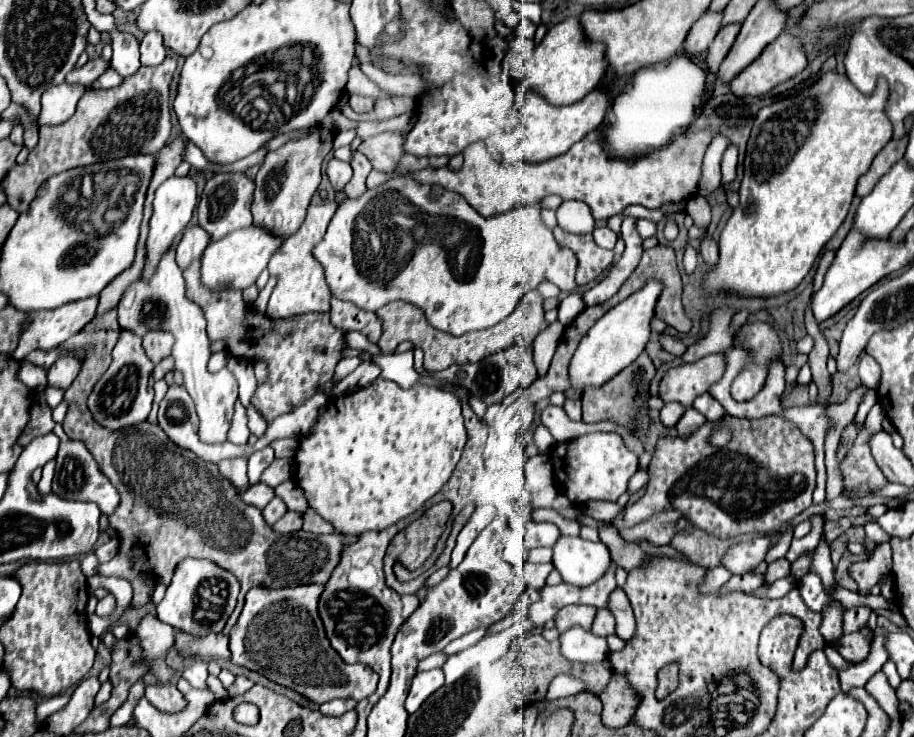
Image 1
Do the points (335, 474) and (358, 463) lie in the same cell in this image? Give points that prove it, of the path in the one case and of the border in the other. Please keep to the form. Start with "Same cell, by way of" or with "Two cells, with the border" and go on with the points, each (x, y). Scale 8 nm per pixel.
Same cell, by way of (344, 464)

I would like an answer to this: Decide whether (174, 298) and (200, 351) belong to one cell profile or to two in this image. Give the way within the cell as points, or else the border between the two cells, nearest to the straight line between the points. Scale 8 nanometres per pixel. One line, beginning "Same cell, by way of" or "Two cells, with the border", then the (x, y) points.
Same cell, by way of (185, 324)

